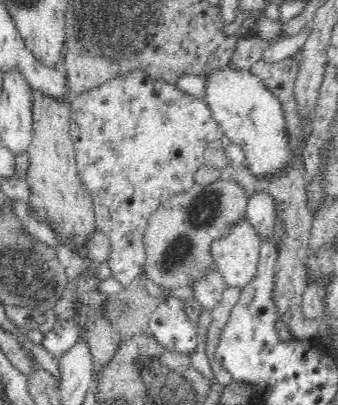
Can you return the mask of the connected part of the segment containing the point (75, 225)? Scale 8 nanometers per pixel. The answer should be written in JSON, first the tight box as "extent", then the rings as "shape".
{"extent":[26,90,97,257],"shape":[[[32,90],[33,138],[28,149],[29,167],[26,180],[31,187],[28,213],[38,222],[45,223],[56,235],[60,243],[66,245],[81,257],[85,255],[85,241],[97,229],[93,201],[84,189],[76,167],[76,153],[71,139],[71,99],[61,101],[45,93]]]}

